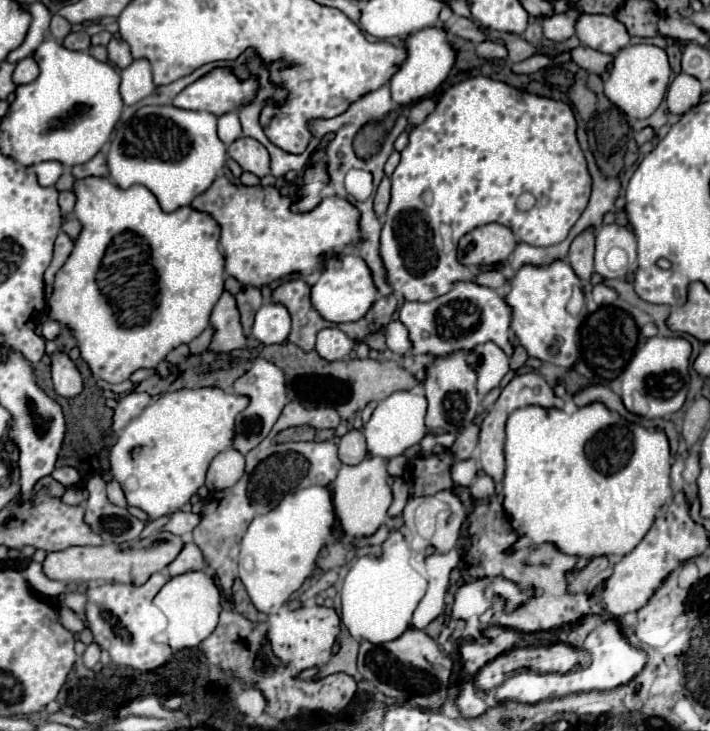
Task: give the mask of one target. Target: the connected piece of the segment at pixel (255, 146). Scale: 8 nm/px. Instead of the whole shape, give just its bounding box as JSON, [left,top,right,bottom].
[227,137,269,179]

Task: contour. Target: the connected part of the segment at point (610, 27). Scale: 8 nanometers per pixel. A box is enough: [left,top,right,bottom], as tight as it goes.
[575,13,629,55]

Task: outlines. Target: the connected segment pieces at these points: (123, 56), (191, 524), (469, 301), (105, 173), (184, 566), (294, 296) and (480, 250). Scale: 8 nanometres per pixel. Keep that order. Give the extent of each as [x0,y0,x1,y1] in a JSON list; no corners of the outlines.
[[107,37,131,69],[163,511,199,537],[399,281,509,355],[73,153,109,179],[167,541,205,577],[271,279,333,353],[459,223,517,265]]

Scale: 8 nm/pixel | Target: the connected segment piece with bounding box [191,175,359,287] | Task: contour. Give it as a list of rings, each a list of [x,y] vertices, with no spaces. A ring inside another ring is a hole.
[[[225,175],[217,177],[213,181],[213,185],[197,195],[193,199],[193,207],[199,211],[207,211],[211,213],[219,225],[221,225],[221,239],[219,245],[225,253],[225,271],[235,277],[241,285],[255,285],[255,287],[263,287],[269,285],[275,279],[281,279],[293,271],[297,273],[311,273],[311,271],[319,271],[321,269],[321,257],[323,253],[327,255],[335,255],[341,253],[347,245],[357,243],[359,241],[359,211],[357,207],[353,207],[349,201],[341,199],[341,197],[327,197],[323,199],[315,209],[307,211],[307,213],[295,213],[291,211],[293,201],[297,201],[295,197],[283,197],[277,187],[261,187],[261,185],[235,185],[231,183]]]

